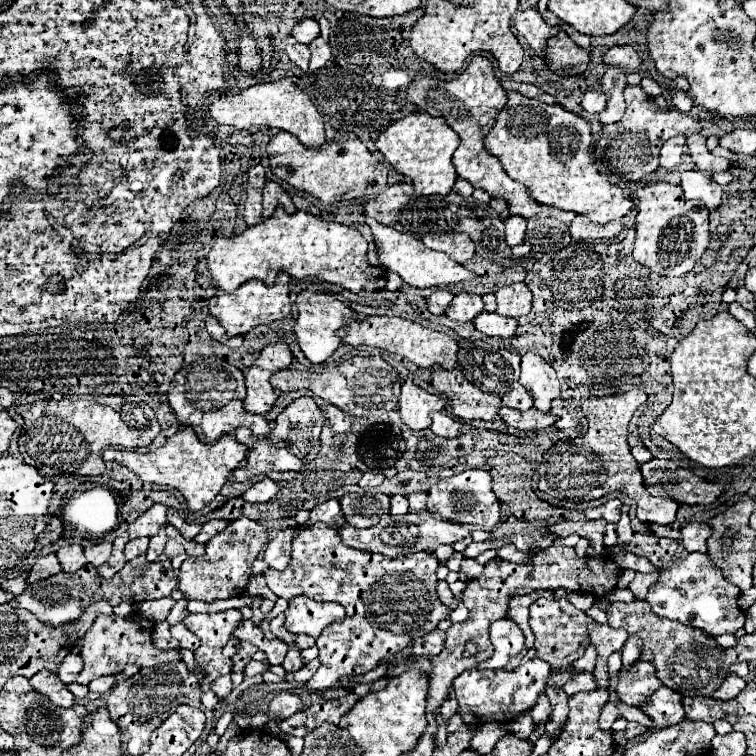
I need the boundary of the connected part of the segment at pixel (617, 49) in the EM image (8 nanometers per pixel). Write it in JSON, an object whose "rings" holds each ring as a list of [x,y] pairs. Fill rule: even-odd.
{"rings":[[[613,46],[605,56],[603,62],[607,66],[619,66],[623,68],[623,72],[633,72],[639,68],[641,60],[637,56],[637,52],[631,46]]]}

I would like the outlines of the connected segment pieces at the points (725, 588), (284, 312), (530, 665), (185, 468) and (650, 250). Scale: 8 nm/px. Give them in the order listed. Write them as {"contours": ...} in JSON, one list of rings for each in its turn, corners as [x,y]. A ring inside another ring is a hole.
{"contours":[[[[693,552],[685,560],[679,560],[673,568],[659,572],[659,582],[649,588],[647,602],[657,616],[695,626],[709,636],[721,636],[727,632],[737,632],[745,624],[745,614],[737,606],[737,596],[739,588],[723,578],[709,554]]],[[[277,274],[277,282],[273,286],[265,286],[261,280],[247,280],[241,284],[233,294],[227,292],[217,292],[209,300],[209,312],[219,320],[219,324],[227,330],[229,336],[239,336],[247,334],[251,328],[259,324],[269,324],[275,320],[283,320],[289,316],[291,302],[289,302],[289,276],[287,274]]],[[[531,648],[523,656],[521,664],[515,670],[465,670],[453,682],[459,708],[457,714],[465,724],[485,724],[485,722],[513,722],[513,718],[521,712],[531,710],[537,704],[539,694],[545,692],[545,684],[551,676],[551,666],[545,660],[539,660],[537,652]]],[[[181,428],[169,442],[155,452],[129,452],[129,450],[105,450],[105,460],[115,460],[121,466],[135,472],[143,482],[171,486],[179,490],[189,506],[189,512],[203,510],[223,488],[229,474],[241,466],[247,458],[247,446],[239,444],[233,436],[221,436],[215,444],[205,444],[191,428]]],[[[656,182],[633,192],[637,202],[635,218],[635,260],[659,276],[683,276],[699,262],[709,244],[709,210],[701,200],[687,200],[681,186]]]]}

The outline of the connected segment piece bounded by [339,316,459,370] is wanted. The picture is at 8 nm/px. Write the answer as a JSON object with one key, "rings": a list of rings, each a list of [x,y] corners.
{"rings":[[[367,316],[365,320],[359,322],[351,322],[347,328],[341,328],[339,332],[341,342],[349,344],[349,346],[375,346],[381,350],[387,350],[391,354],[399,354],[407,360],[411,360],[413,364],[417,364],[419,368],[431,368],[435,364],[443,366],[445,370],[455,368],[457,364],[457,342],[441,332],[435,332],[431,328],[419,326],[411,320],[405,318],[387,318],[387,316]]]}

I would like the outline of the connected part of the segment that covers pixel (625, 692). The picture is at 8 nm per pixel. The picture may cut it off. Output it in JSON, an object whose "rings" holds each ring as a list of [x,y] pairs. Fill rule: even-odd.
{"rings":[[[637,662],[631,668],[621,668],[619,682],[617,682],[617,696],[621,702],[631,706],[639,706],[645,702],[653,688],[659,688],[661,680],[655,676],[655,666],[651,662]]]}

